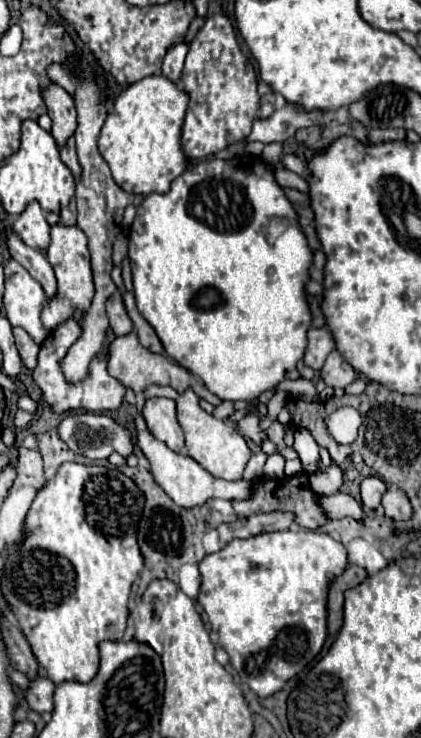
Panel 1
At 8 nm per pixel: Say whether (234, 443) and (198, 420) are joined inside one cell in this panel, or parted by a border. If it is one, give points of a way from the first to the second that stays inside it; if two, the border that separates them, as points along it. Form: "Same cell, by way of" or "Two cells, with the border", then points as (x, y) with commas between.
Same cell, by way of (216, 428)

